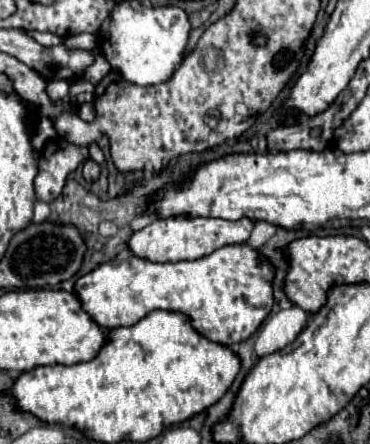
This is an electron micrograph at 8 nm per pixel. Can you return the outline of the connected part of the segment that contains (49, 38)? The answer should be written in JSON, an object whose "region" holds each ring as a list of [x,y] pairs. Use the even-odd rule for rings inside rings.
{"region":[[[30,32],[32,38],[36,38],[42,46],[56,46],[56,44],[62,44],[66,38],[64,36],[58,36],[58,34],[42,34],[42,32]]]}

